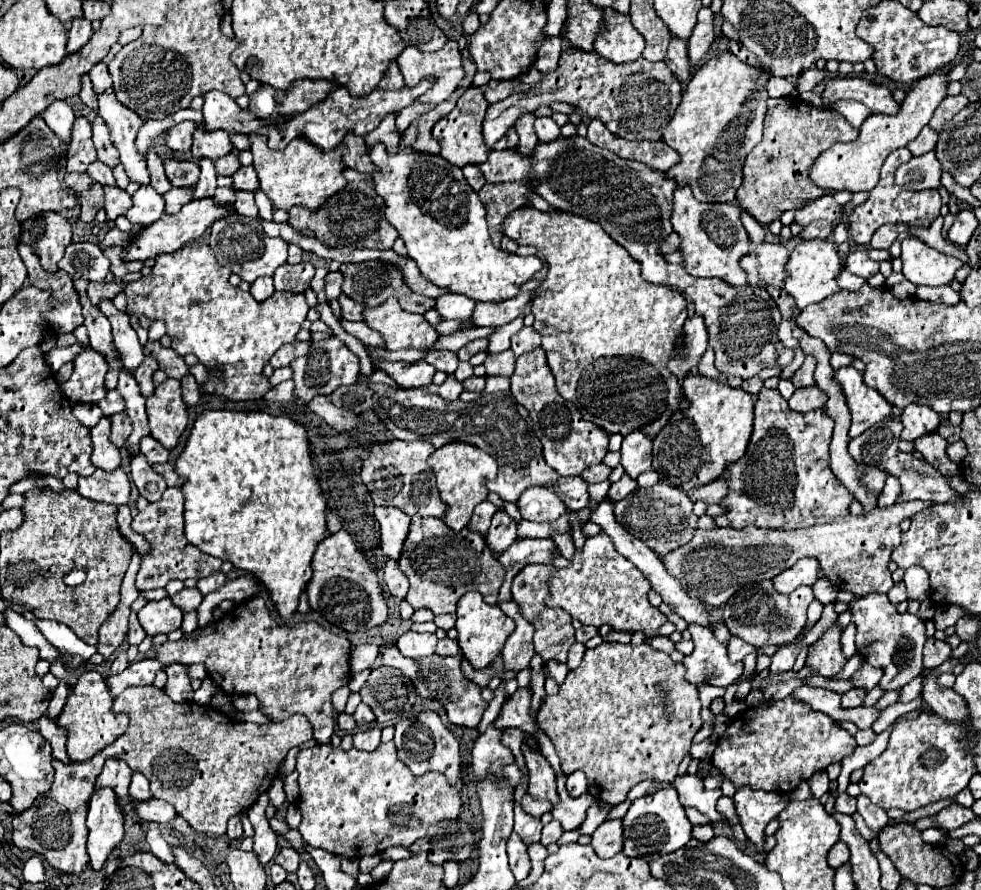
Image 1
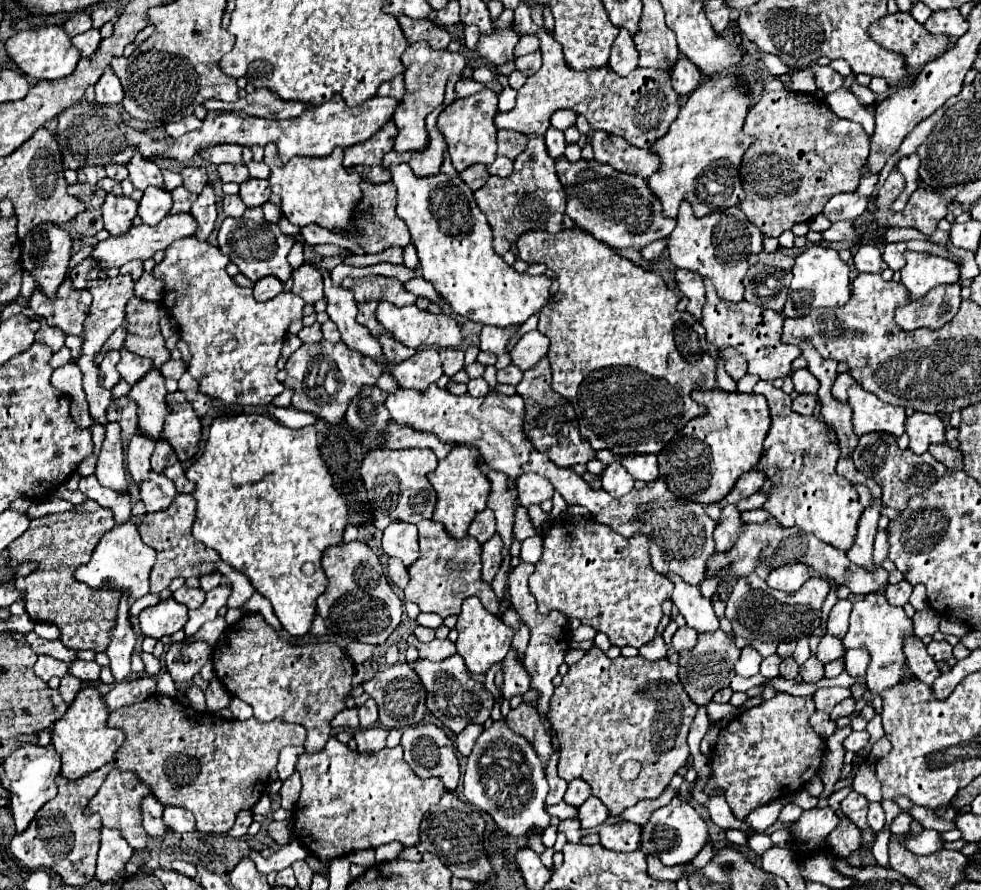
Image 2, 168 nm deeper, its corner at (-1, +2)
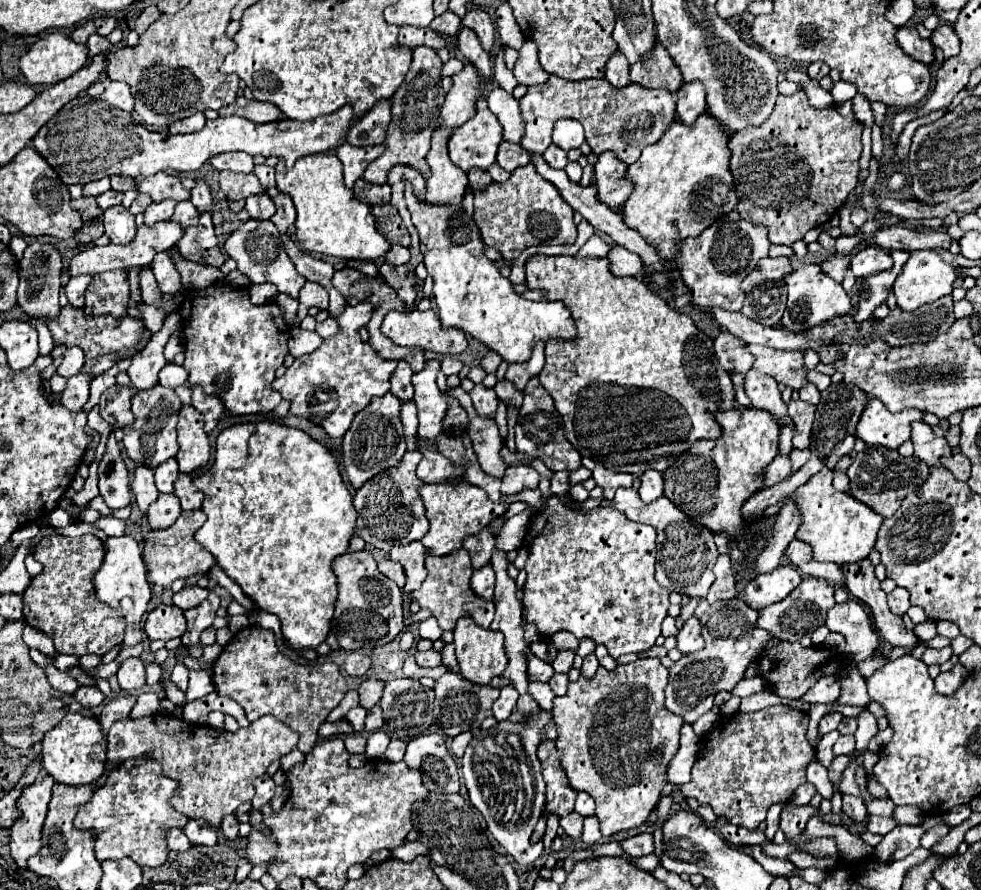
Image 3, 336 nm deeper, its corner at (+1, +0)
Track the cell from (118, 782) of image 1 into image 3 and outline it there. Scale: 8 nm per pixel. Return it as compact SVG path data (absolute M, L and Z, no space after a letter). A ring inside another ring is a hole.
M145 757L130 759L114 768L106 783L94 791L92 799L80 805L74 825L78 829L96 831L98 861L130 857L146 867L158 867L166 861L168 847L162 829L182 827L188 817L168 803L168 797L178 791L178 783L164 777L160 771L162 769L154 759L147 758L147 762Z

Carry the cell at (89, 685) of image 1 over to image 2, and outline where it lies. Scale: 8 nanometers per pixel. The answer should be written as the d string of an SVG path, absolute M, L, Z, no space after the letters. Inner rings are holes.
M88 687L78 693L74 703L68 707L62 719L58 719L52 727L52 747L60 751L62 759L62 775L70 781L80 779L82 775L88 775L96 771L98 767L106 765L118 747L124 743L124 733L120 729L110 729L108 727L108 709L104 707L104 701L98 693L98 689Z

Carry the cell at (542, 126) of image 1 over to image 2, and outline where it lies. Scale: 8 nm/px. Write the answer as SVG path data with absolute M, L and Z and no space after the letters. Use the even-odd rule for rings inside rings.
M550 127L544 135L544 141L546 141L546 147L548 147L548 153L552 159L558 159L564 155L564 149L566 149L566 141L564 141L564 133L562 131L556 131L554 127Z

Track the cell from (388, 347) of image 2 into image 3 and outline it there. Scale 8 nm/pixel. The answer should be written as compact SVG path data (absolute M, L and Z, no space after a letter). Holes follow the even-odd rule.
M396 361L396 371L394 377L390 377L390 391L400 399L412 399L414 397L414 389L412 389L412 369L408 365L408 361Z

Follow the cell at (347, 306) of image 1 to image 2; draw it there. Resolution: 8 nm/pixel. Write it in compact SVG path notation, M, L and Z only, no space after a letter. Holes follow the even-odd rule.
M372 301L372 303L360 303L360 305L358 305L358 317L356 317L356 321L358 321L360 325L364 325L364 327L370 331L370 335L374 335L374 337L378 337L378 335L394 337L392 333L388 333L388 331L376 321L376 317L374 317L376 307L378 307L378 301Z

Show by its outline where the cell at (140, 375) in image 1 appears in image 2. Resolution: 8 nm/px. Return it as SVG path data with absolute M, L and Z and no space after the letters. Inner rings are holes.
M152 369L148 377L140 379L132 391L128 393L130 399L138 405L138 429L142 435L162 441L162 425L168 415L168 403L166 403L166 385L164 377L158 369Z

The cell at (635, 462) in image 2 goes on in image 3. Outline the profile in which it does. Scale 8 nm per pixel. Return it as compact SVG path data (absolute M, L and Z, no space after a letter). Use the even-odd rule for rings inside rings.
M648 469L648 471L644 471L640 475L640 481L642 481L642 485L640 485L638 493L640 493L642 501L652 501L652 499L662 495L662 483L664 481L662 481L662 473L660 471Z

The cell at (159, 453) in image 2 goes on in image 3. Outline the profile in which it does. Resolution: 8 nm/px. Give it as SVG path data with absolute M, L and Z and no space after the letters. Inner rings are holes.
M176 459L164 461L162 465L158 465L158 469L154 469L154 477L156 477L156 487L160 493L172 493L172 483L178 477L178 463Z

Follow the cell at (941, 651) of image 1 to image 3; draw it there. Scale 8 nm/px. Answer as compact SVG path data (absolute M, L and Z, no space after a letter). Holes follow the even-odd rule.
M944 647L944 649L926 649L922 655L922 661L926 665L942 665L952 657L952 647Z

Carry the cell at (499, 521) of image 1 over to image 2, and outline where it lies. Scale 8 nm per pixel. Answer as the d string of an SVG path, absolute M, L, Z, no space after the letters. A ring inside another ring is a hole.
M494 535L482 545L482 581L492 583L496 571L500 569L500 535Z

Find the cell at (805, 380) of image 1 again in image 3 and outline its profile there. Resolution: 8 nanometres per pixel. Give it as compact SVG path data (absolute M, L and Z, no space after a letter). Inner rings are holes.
M806 383L798 393L800 393L802 401L808 401L812 405L818 405L818 401L820 401L820 391L816 389L814 383Z

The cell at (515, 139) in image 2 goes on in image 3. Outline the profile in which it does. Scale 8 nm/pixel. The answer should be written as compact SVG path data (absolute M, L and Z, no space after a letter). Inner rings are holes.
M502 141L498 147L496 162L500 167L504 167L506 171L514 171L516 167L522 167L526 163L532 161L532 153L526 151L522 145L518 143L510 143L510 141Z

